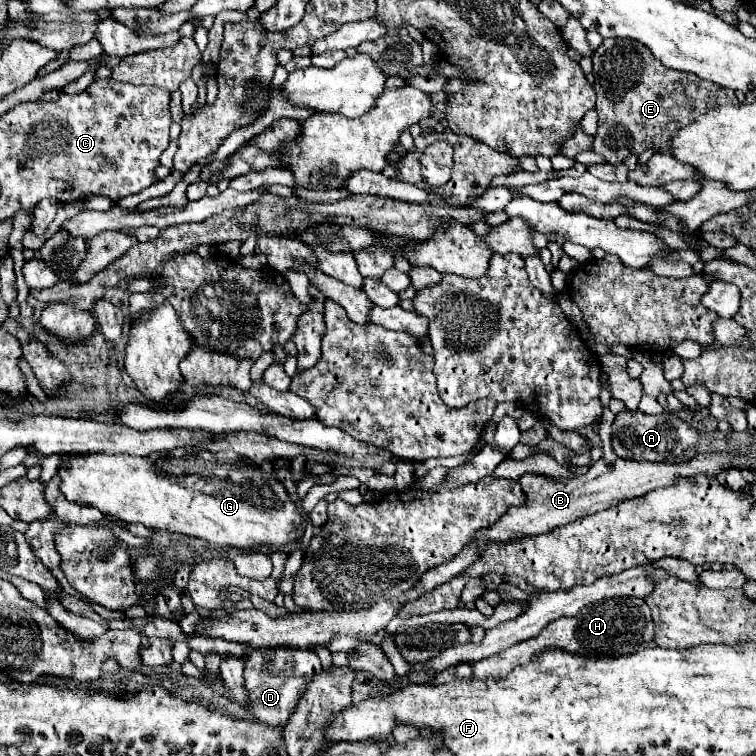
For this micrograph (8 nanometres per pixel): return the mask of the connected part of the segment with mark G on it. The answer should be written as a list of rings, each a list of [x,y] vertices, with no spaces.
[[[176,448],[170,452],[154,452],[150,456],[138,458],[138,456],[128,456],[128,454],[120,454],[120,456],[108,456],[108,454],[88,454],[88,456],[70,456],[64,458],[58,464],[58,476],[60,476],[60,492],[66,496],[66,500],[76,502],[76,504],[84,504],[84,506],[92,506],[98,508],[102,514],[106,516],[114,516],[118,520],[124,522],[138,522],[144,524],[146,528],[154,528],[154,530],[170,530],[170,532],[180,532],[186,536],[198,536],[210,544],[218,544],[218,546],[236,546],[236,548],[260,548],[260,546],[268,546],[268,548],[282,548],[284,544],[298,540],[304,534],[304,518],[302,512],[296,508],[296,504],[290,500],[288,492],[284,490],[284,486],[272,476],[272,470],[268,470],[268,464],[256,464],[252,462],[248,456],[238,456],[234,452],[208,452],[208,450],[192,450],[192,448]]]

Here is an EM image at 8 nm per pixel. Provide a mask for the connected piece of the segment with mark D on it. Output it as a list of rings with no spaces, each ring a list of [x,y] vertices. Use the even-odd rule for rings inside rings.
[[[260,648],[260,650],[248,650],[248,660],[246,668],[244,668],[244,686],[248,692],[248,706],[246,712],[250,712],[256,720],[266,722],[266,724],[280,724],[286,722],[294,710],[294,706],[298,704],[300,696],[304,694],[304,688],[308,684],[308,680],[312,680],[312,676],[316,672],[322,670],[322,664],[316,656],[316,652],[312,648],[288,648],[284,658],[274,658],[274,650],[272,648]],[[268,660],[274,660],[272,666],[268,666]],[[286,670],[286,674],[270,674],[270,672],[282,672]]]

